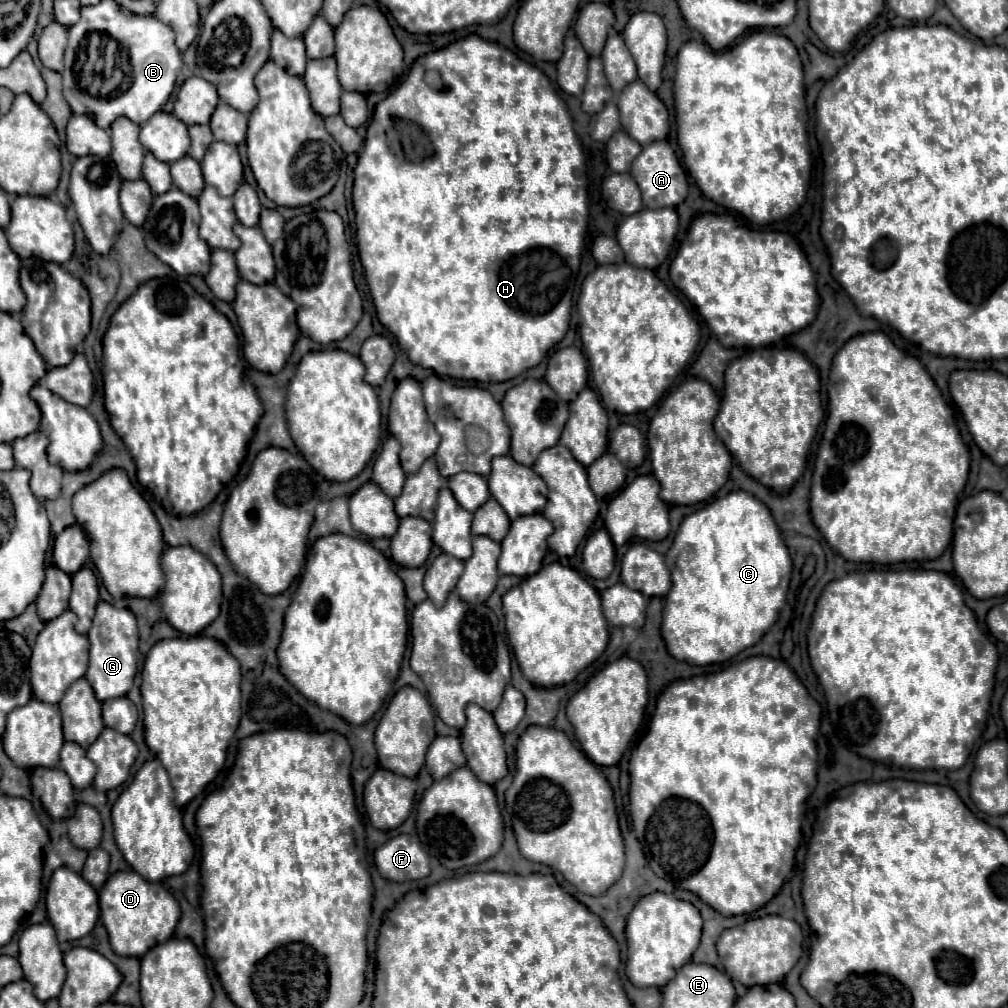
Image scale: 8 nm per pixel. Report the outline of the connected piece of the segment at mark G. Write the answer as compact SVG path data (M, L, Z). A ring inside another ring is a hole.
M99 602L97 612L93 618L93 626L87 632L87 638L91 642L89 650L89 670L85 678L89 680L91 688L95 690L97 700L109 700L119 698L129 692L133 686L133 676L137 672L137 620L135 614L129 608L115 608L109 602Z

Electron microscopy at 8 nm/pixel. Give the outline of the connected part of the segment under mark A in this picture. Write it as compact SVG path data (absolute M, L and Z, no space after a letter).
M663 140L663 142L653 142L643 148L643 152L633 160L631 166L631 176L635 178L641 194L643 194L643 204L647 208L663 208L663 206L677 206L685 200L687 196L687 176L685 170L681 168L673 148Z

